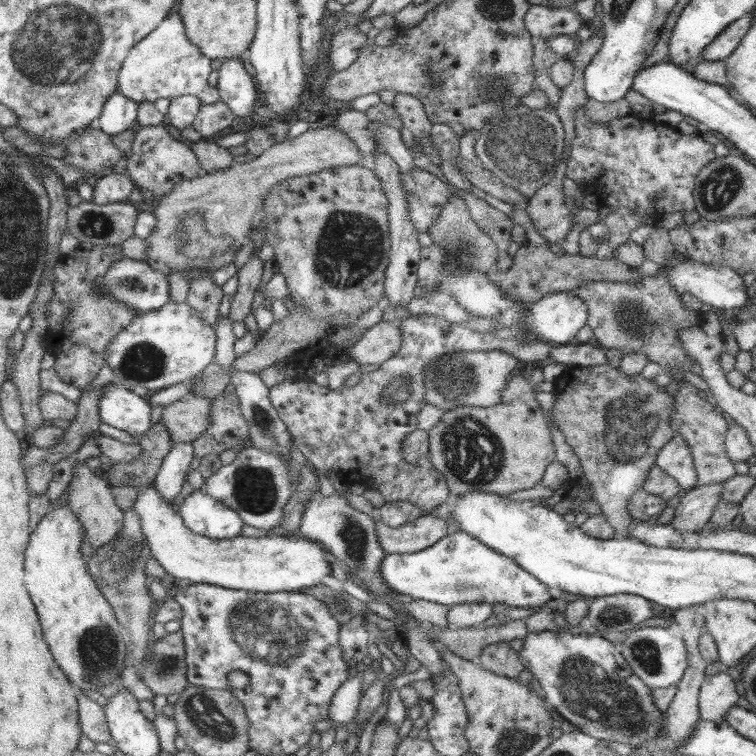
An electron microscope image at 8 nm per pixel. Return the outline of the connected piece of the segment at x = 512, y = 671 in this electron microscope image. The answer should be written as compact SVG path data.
M509 642L486 645L479 654L477 663L486 670L509 679L516 680L525 666L518 652L510 647Z

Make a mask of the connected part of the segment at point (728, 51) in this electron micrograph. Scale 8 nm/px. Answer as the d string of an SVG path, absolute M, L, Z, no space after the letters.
M746 14L745 17L730 23L712 42L709 42L709 45L703 50L703 58L712 62L727 59L736 50L742 38L746 36L752 21L753 16Z

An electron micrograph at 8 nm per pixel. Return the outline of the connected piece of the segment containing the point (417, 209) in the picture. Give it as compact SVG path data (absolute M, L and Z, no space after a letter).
M416 165L410 172L401 172L407 208L418 233L426 232L453 194L448 183Z

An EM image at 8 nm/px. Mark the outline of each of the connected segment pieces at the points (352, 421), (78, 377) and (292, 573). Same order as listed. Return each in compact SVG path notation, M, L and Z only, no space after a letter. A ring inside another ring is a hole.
M422 314L417 317L406 318L406 320L402 320L398 322L400 324L400 329L402 329L402 348L397 355L392 358L388 358L385 362L382 362L380 368L378 370L374 370L374 372L366 372L366 374L361 374L361 380L359 384L352 388L346 388L344 386L337 390L329 390L327 387L319 386L313 381L306 381L303 379L293 379L285 382L280 382L278 385L272 386L269 389L269 399L272 403L272 406L277 410L277 413L280 415L280 418L286 423L287 429L290 431L290 435L292 435L292 439L294 439L294 445L296 448L309 460L312 466L315 466L317 470L322 471L329 479L338 480L340 484L343 484L346 487L352 486L355 483L361 483L367 488L371 488L371 482L374 483L372 488L378 489L380 494L384 497L385 502L394 502L394 501L408 501L412 502L416 506L421 508L421 511L424 511L425 514L428 512L433 512L446 500L451 500L452 495L447 487L447 482L444 480L444 477L433 467L431 463L429 454L422 455L417 462L410 463L405 460L404 453L404 440L406 440L407 436L410 435L413 430L418 429L417 425L417 414L420 412L420 409L426 404L423 399L424 394L424 370L426 370L426 366L430 364L430 362L434 362L436 358L440 356L446 356L446 354L452 354L452 352L475 352L475 351L492 351L492 350L502 350L504 353L508 353L508 355L518 358L518 361L522 361L526 363L526 366L538 366L539 362L542 362L544 359L545 353L545 345L541 342L533 342L530 345L523 345L522 342L516 342L516 339L498 339L493 335L492 331L487 333L478 333L474 332L474 330L468 330L464 325L452 324L444 320L444 318L440 318L440 316L436 315L428 315Z
M121 245L93 246L90 250L78 246L66 255L60 254L54 265L55 292L44 309L49 326L43 344L46 352L56 360L53 366L56 376L78 389L89 386L97 377L106 364L108 344L141 313L128 307L128 304L116 301L95 284L95 280L122 257Z
M155 484L138 487L139 495L132 509L140 519L143 533L146 537L152 556L164 567L176 581L187 579L191 583L203 583L231 590L248 590L252 592L297 592L321 584L322 579L330 574L330 564L324 555L322 545L312 542L304 536L266 536L236 538L208 538L192 532L184 523L177 505L166 502L155 489Z

